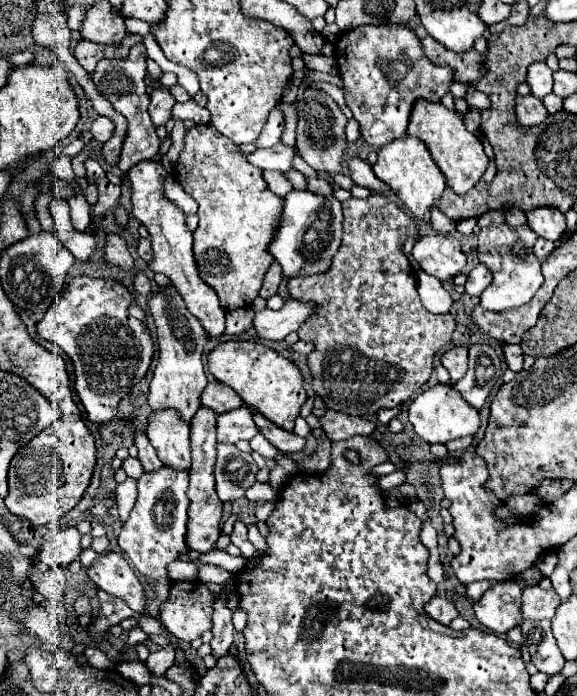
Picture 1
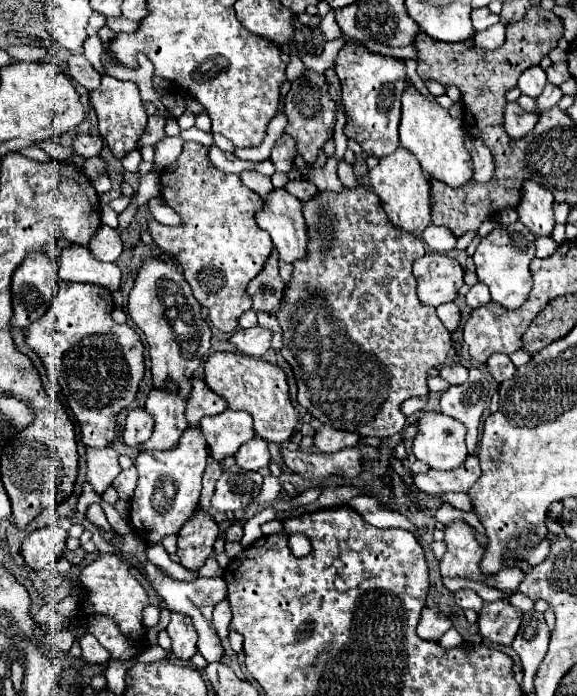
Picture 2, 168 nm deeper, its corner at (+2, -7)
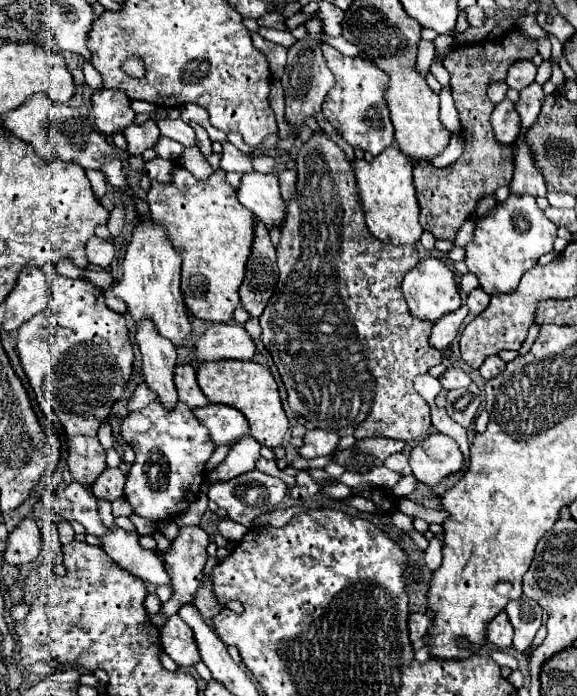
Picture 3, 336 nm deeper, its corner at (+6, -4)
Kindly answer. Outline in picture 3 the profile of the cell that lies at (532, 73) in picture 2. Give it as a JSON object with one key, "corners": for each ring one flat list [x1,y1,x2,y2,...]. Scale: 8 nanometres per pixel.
{"corners":[[515,60,507,70,505,82,509,84,509,88,521,90,535,80,535,72,537,72,537,68,531,60]]}

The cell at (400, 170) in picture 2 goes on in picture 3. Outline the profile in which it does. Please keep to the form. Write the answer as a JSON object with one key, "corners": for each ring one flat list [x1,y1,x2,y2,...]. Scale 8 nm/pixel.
{"corners":[[389,146,381,154,377,154,373,162,353,160,351,166,355,172,357,194,361,198,365,224,369,232,383,244,401,246,419,242,423,228,419,224,419,204,411,180,413,164,407,160,407,156,397,146]]}

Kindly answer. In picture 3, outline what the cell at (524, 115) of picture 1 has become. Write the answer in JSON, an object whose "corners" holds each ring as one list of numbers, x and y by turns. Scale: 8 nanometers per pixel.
{"corners":[[503,100,495,106,493,114,491,114,491,126,493,126,493,134,495,140,499,144,513,144,517,140,517,132,519,132,519,118,515,112,515,104,511,100]]}

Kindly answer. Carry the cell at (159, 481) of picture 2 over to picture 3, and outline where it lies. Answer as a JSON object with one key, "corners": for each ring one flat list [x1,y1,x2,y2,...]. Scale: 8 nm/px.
{"corners":[[157,398,143,410,127,414,121,422,121,434,135,452,135,462,125,482,125,498,135,508,135,514,143,518,153,522,173,520,199,494,205,464,217,448,209,430,181,400,175,408,165,408]]}

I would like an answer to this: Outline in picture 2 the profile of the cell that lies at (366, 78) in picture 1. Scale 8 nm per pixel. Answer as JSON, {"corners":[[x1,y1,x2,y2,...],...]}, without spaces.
{"corners":[[345,43,335,59,335,73,341,79,343,87,343,105,349,115,349,123,345,125,345,135,355,139,361,149,367,155,373,157,387,157,399,147,399,121,401,121,401,95,407,85,407,71,405,71,405,59,399,57,389,57,389,55,379,55,369,51,365,45,359,43]]}

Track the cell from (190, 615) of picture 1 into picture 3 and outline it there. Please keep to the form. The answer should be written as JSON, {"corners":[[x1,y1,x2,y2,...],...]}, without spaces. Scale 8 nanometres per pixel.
{"corners":[[171,616,167,620,165,628,161,630,161,638,165,654,177,662,177,666,195,666,201,662,193,630,179,616]]}

